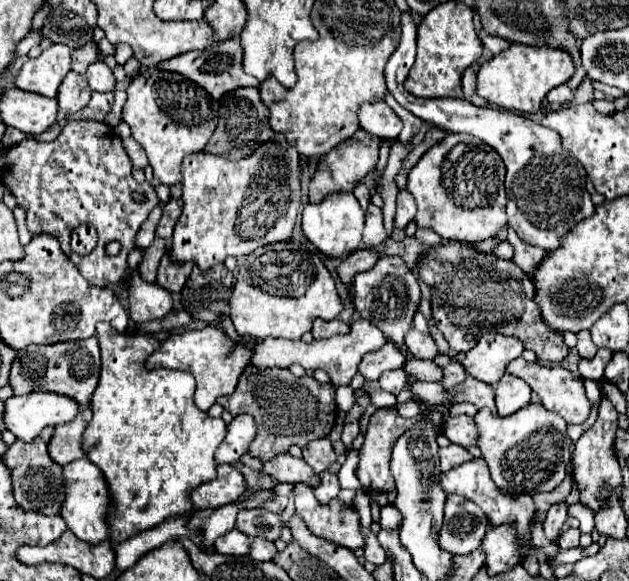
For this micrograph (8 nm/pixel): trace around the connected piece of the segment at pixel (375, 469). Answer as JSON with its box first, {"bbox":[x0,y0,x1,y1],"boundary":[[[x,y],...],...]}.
{"bbox":[357,408,425,492],"boundary":[[[379,408],[369,422],[367,428],[367,436],[359,454],[359,464],[357,464],[357,478],[363,484],[365,490],[383,490],[389,492],[395,488],[395,480],[389,472],[389,456],[393,454],[393,444],[397,442],[397,436],[401,436],[401,432],[407,432],[409,428],[413,428],[419,420],[423,420],[425,416],[415,416],[415,418],[403,418],[397,414],[397,410],[389,410],[389,408]]]}

